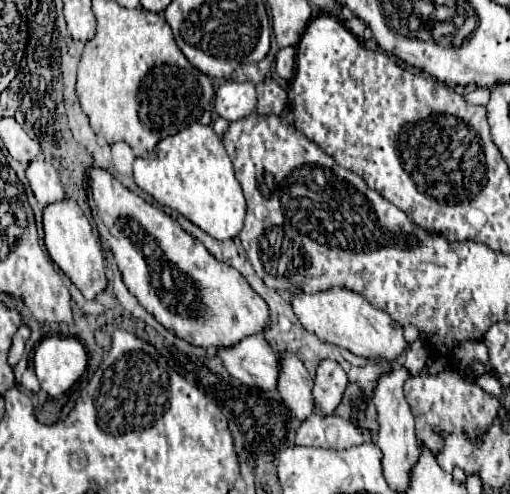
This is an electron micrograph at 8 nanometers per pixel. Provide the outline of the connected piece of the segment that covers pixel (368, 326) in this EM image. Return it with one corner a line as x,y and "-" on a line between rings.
330,289
314,295
292,295
292,307
298,315
300,323
318,339
326,343
334,343
338,347
346,347
354,355
366,357
374,363
378,361
396,361
408,349
408,341
404,339
402,325
398,325
388,313
370,305
362,295
348,289

